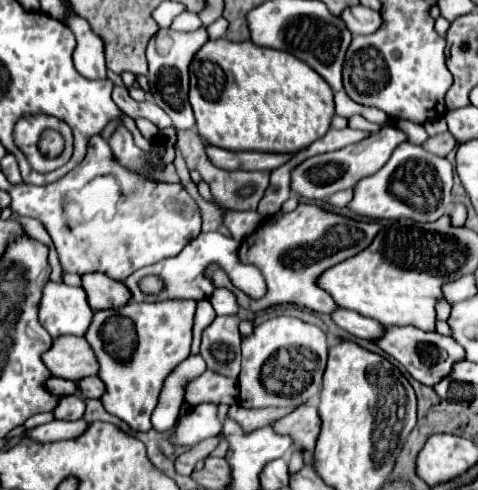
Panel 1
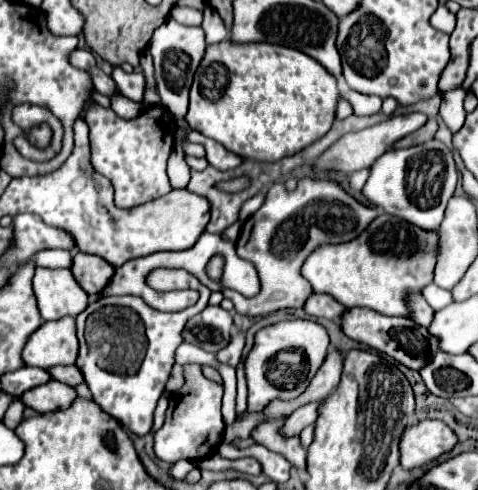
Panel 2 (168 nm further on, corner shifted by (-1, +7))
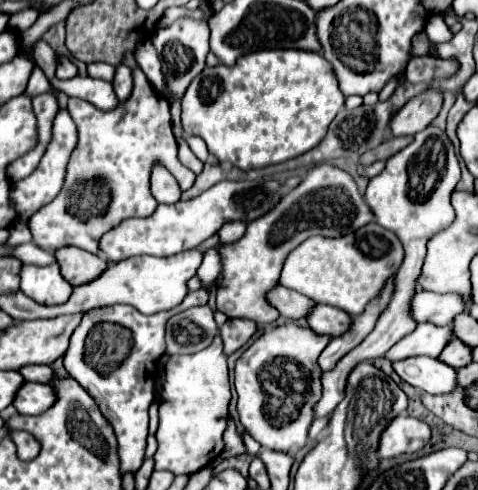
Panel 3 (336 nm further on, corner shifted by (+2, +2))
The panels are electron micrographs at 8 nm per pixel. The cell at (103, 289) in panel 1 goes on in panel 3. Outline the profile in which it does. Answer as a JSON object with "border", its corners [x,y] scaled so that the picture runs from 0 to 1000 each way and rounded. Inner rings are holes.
{"border":[[[121,508],[117,533],[130,549],[130,565],[155,586],[197,573],[226,545],[222,529],[172,508]]]}

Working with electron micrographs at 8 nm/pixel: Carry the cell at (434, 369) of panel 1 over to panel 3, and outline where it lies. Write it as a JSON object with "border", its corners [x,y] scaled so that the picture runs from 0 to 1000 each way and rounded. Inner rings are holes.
{"border":[[[657,622],[640,655],[661,680],[674,680],[686,688],[707,688],[711,680],[728,676],[728,663],[736,663],[736,647],[728,639],[686,622]]]}

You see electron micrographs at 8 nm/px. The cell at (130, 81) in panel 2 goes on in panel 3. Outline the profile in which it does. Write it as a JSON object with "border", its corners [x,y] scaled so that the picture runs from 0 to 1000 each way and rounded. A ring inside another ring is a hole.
{"border":[[[188,129],[184,133],[184,153],[188,157],[201,157],[201,161],[218,161],[226,169],[238,165],[238,137],[234,133],[222,133],[222,129]]]}

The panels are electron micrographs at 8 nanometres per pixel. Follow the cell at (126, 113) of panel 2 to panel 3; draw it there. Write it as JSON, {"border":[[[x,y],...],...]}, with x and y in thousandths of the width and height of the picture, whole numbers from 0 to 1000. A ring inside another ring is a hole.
{"border":[[[117,157],[105,161],[109,173],[117,182],[126,182],[130,190],[138,190],[142,198],[163,198],[163,202],[176,202],[192,214],[201,214],[205,222],[218,222],[218,227],[234,227],[247,218],[247,198],[234,182],[234,169],[226,165],[213,165],[213,161],[192,161],[192,157],[155,157],[155,161],[142,161],[142,165],[126,165]]]}

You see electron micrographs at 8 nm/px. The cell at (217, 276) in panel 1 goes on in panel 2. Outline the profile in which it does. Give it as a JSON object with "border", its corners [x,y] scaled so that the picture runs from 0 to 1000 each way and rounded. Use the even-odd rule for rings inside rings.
{"border":[[[634,359],[617,388],[600,388],[588,371],[571,376],[550,420],[504,461],[504,478],[492,494],[500,527],[533,543],[546,592],[529,608],[513,608],[483,592],[467,596],[467,604],[479,608],[492,633],[513,645],[554,645],[579,633],[630,629],[634,612],[651,600],[651,584],[642,584],[634,563],[626,563],[626,547],[642,518],[651,518],[667,498],[713,498],[738,490],[785,441],[785,424],[747,412],[692,363]]]}

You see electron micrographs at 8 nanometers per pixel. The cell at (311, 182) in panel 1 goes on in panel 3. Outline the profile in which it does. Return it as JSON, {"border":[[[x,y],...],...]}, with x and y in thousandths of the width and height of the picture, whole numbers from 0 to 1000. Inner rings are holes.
{"border":[[[891,182],[887,190],[858,202],[854,214],[845,214],[833,235],[820,243],[820,276],[870,276],[883,263],[900,255],[900,247],[916,235],[925,218],[925,194],[908,182]]]}

